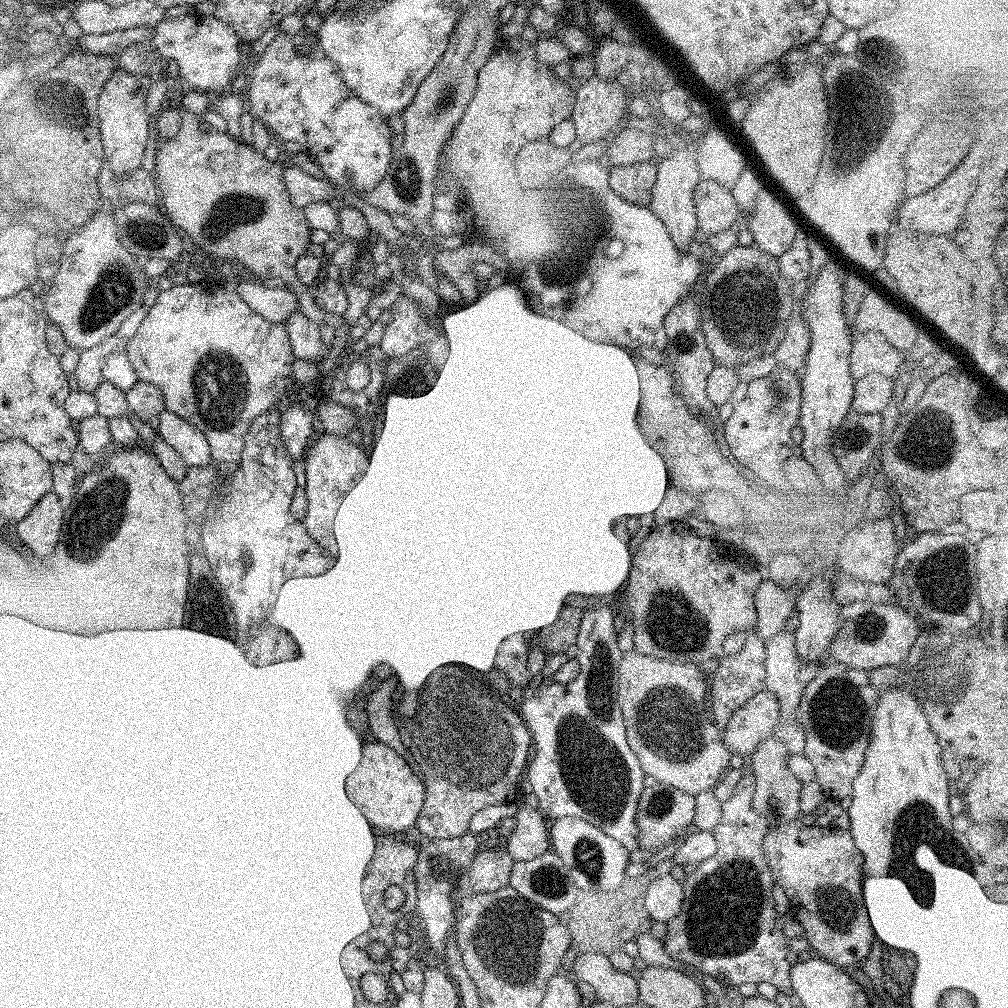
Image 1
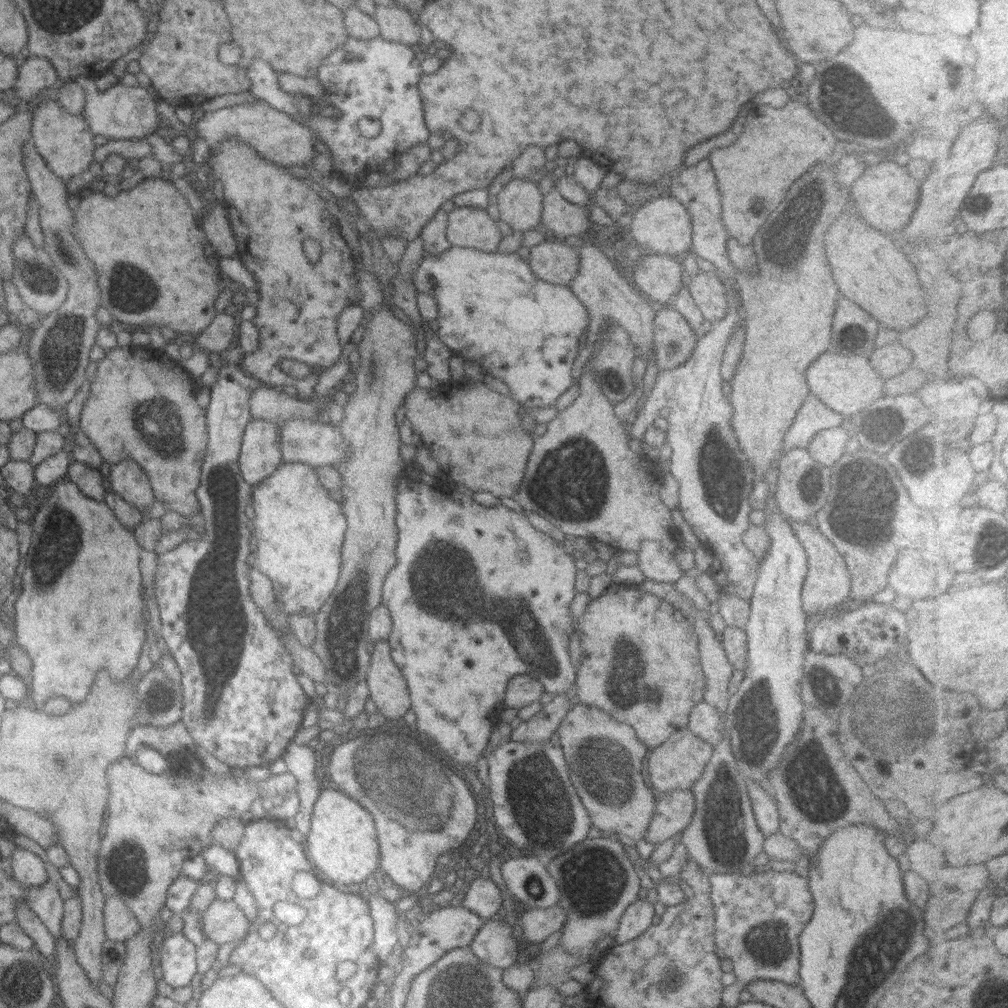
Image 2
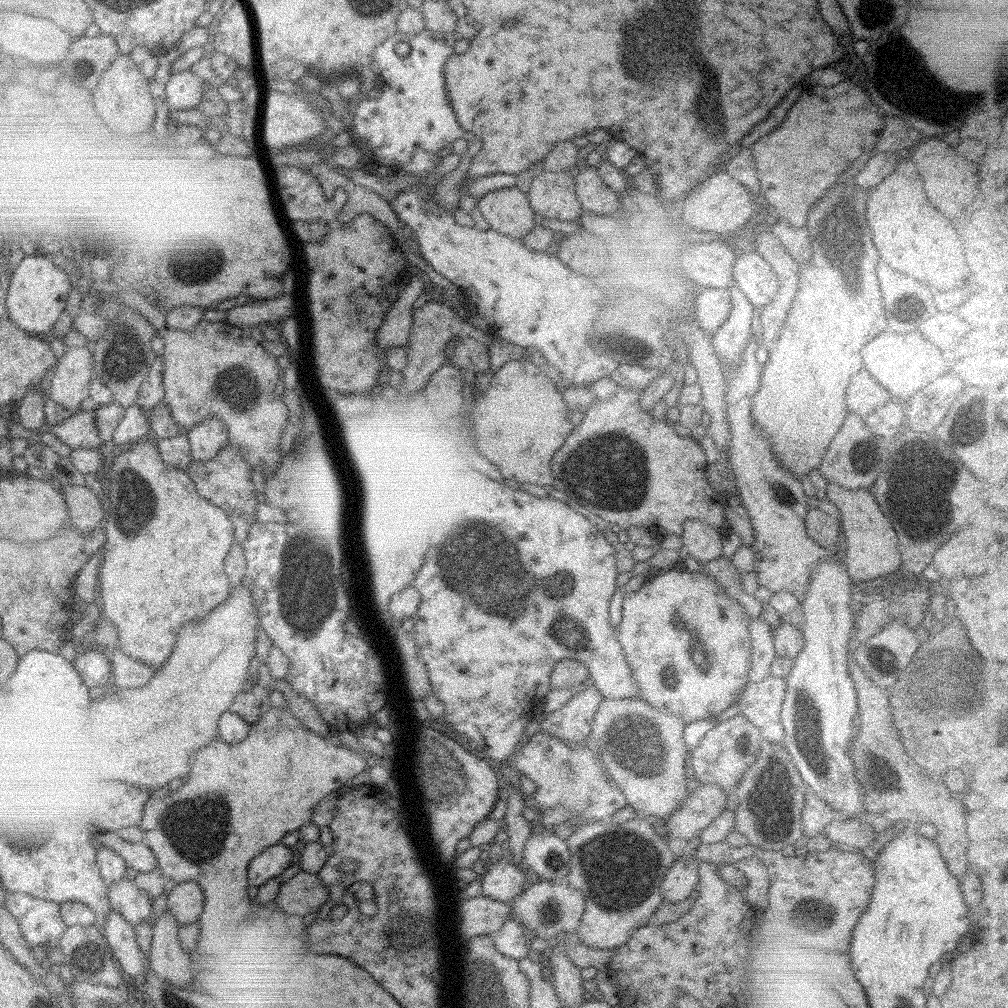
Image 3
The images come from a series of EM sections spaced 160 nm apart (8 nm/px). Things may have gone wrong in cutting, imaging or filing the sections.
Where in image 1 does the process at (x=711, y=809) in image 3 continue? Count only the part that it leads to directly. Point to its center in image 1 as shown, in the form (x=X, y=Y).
(x=748, y=727)

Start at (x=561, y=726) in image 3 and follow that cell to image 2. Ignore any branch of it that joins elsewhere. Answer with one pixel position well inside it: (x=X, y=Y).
(x=538, y=730)

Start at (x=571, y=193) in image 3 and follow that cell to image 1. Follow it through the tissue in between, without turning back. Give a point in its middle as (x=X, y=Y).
(x=600, y=106)

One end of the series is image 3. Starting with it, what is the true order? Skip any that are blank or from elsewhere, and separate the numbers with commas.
3, 2, 1

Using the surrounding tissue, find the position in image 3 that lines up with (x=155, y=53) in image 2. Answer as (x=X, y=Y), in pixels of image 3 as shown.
(x=225, y=27)

